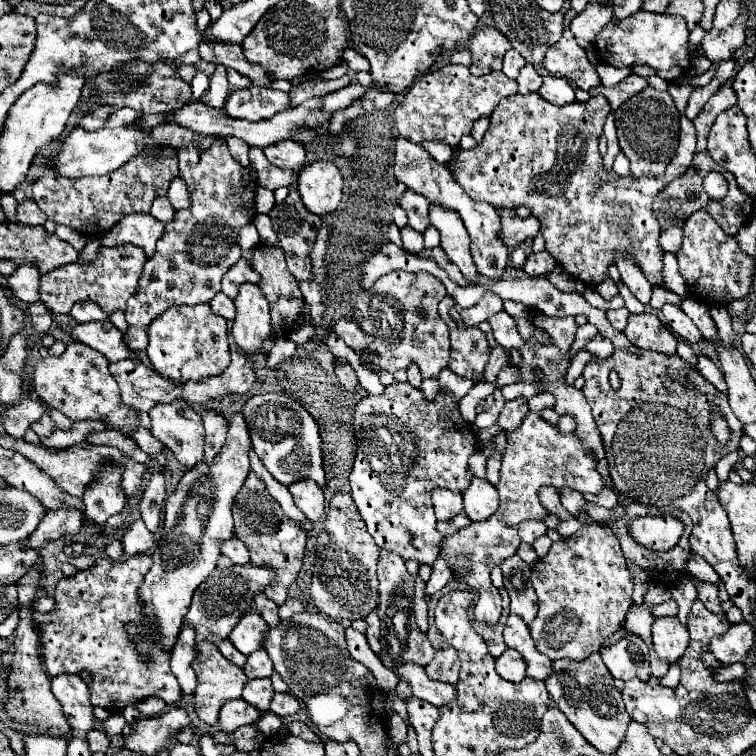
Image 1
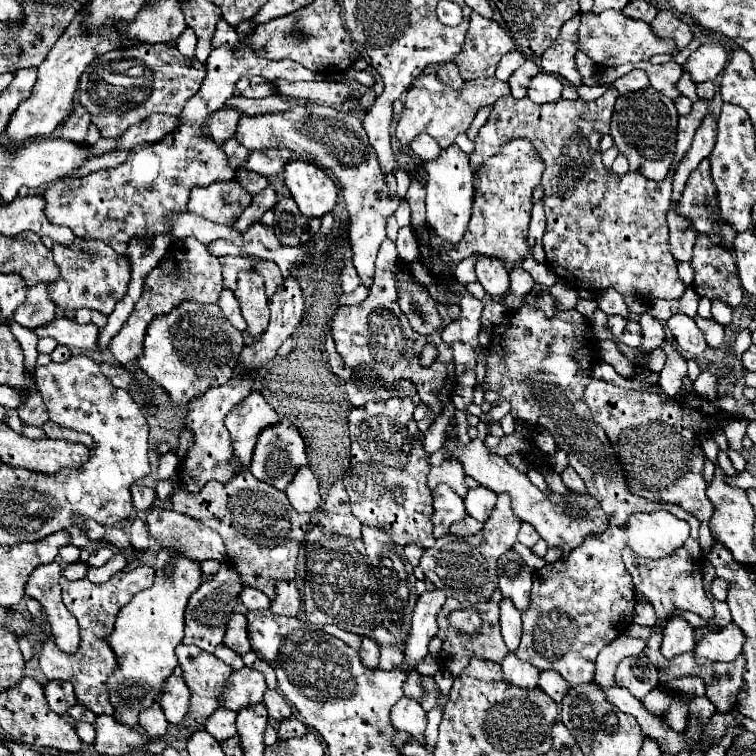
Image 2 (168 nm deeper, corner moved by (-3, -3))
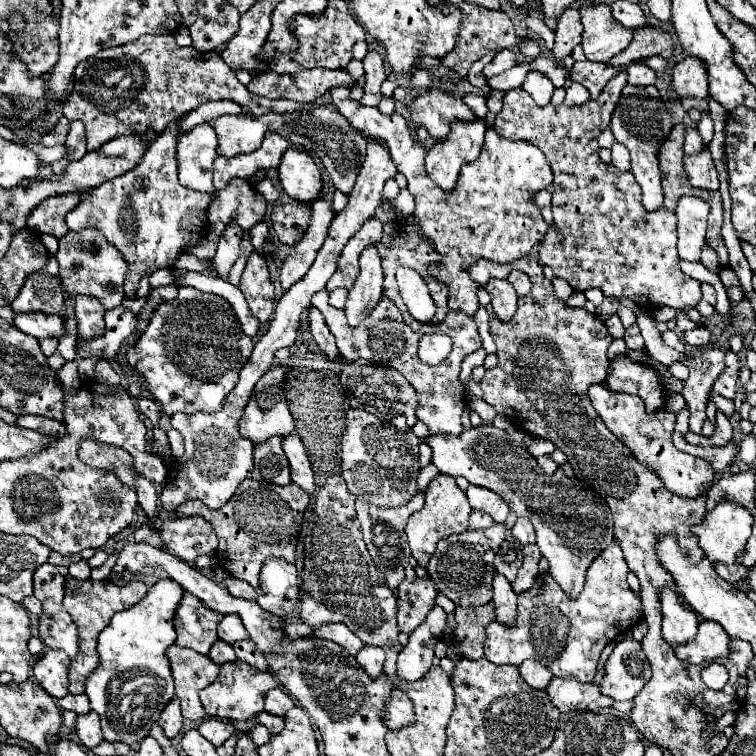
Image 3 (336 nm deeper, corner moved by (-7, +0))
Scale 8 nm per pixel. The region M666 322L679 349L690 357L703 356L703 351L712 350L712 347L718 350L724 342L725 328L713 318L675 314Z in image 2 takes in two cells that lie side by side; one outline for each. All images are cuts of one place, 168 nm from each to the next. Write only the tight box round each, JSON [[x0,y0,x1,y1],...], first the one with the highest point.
[[666,314,708,357],[694,314,725,350]]

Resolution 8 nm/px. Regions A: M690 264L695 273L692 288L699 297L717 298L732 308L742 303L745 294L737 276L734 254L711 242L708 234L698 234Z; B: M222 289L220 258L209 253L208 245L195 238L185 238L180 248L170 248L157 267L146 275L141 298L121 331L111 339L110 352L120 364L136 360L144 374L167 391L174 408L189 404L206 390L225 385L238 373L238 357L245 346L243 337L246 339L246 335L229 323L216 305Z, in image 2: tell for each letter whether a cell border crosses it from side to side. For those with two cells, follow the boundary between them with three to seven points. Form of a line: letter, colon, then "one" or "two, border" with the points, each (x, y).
A: one
B: two, border (215, 304), (189, 298), (159, 314), (146, 327), (142, 338), (142, 352), (136, 360)

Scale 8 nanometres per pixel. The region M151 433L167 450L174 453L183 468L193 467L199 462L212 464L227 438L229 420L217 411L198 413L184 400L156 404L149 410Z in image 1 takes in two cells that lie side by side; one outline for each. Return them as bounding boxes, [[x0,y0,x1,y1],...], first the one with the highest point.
[[149,400,205,468],[201,411,229,464]]

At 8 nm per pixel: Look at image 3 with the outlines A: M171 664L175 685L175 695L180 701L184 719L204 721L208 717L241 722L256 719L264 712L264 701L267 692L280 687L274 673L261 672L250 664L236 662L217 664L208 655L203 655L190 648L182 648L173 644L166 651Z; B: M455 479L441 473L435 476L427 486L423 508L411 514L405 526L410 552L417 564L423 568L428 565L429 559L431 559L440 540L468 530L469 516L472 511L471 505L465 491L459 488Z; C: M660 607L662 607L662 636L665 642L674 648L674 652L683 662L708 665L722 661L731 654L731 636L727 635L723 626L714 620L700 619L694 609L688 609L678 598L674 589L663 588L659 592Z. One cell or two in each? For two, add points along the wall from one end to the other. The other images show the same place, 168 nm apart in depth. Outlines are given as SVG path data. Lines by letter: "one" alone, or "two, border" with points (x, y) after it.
A: two, border (220, 665), (214, 680), (198, 693), (198, 698), (208, 716)
B: one
C: two, border (700, 619), (694, 637), (689, 642), (679, 644), (674, 649)

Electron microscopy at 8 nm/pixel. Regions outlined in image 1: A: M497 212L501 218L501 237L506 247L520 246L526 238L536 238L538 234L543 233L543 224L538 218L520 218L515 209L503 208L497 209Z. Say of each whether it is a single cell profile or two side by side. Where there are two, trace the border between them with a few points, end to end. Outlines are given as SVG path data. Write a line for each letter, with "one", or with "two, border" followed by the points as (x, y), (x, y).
A: one

